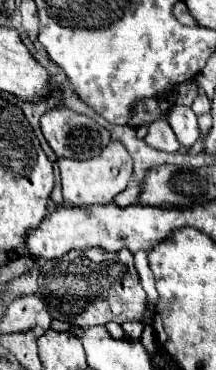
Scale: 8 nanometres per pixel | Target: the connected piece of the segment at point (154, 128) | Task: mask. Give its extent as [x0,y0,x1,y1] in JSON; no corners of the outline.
[143,119,181,153]

